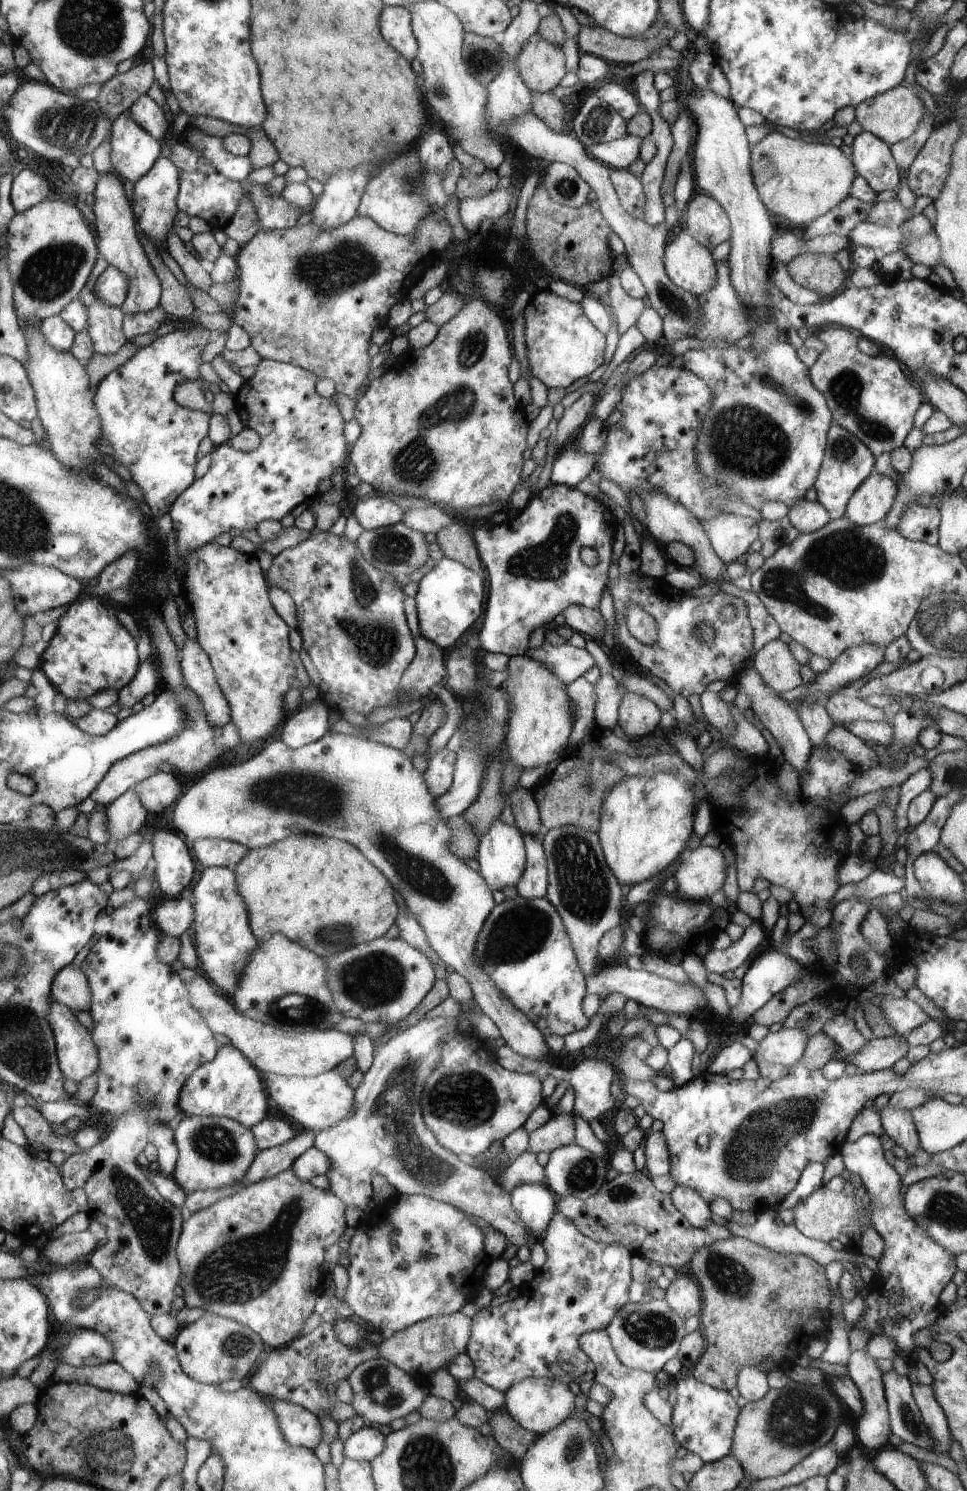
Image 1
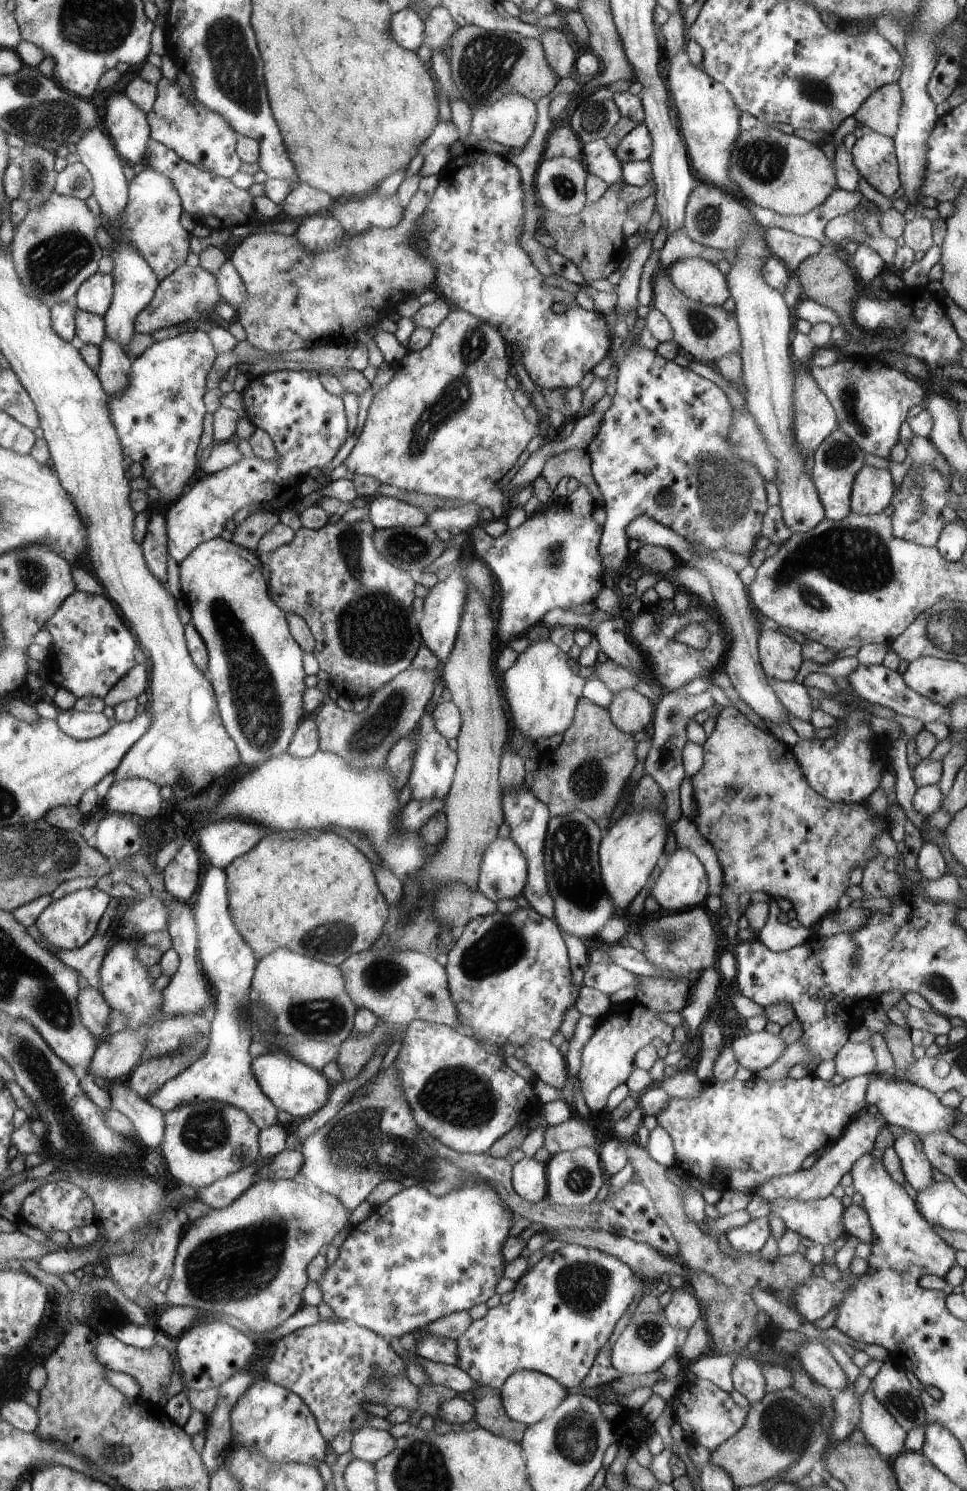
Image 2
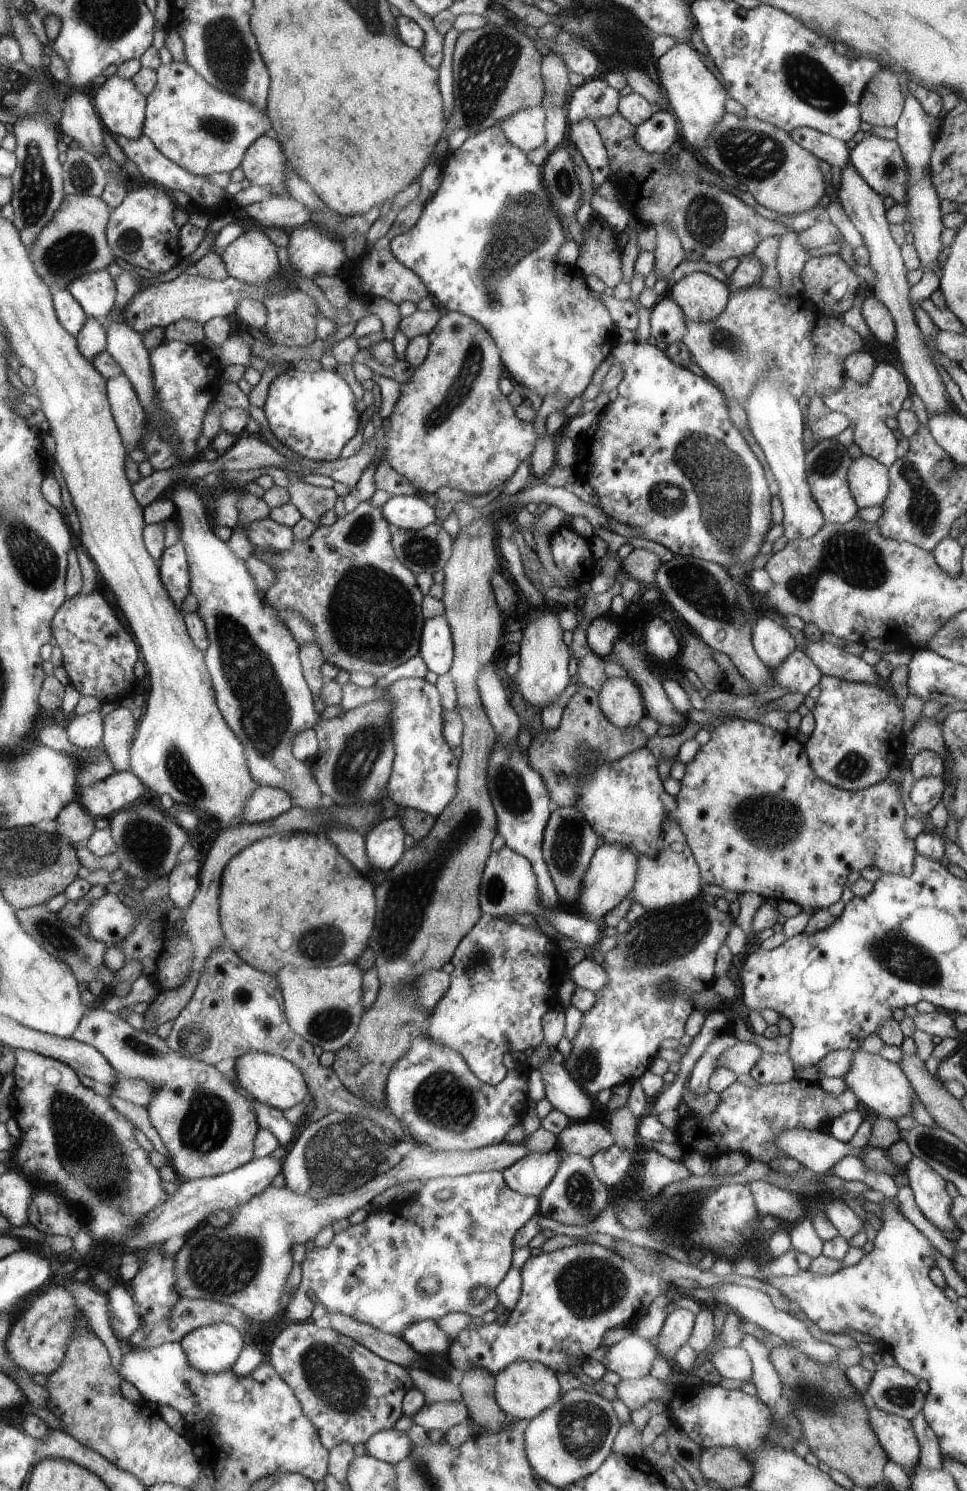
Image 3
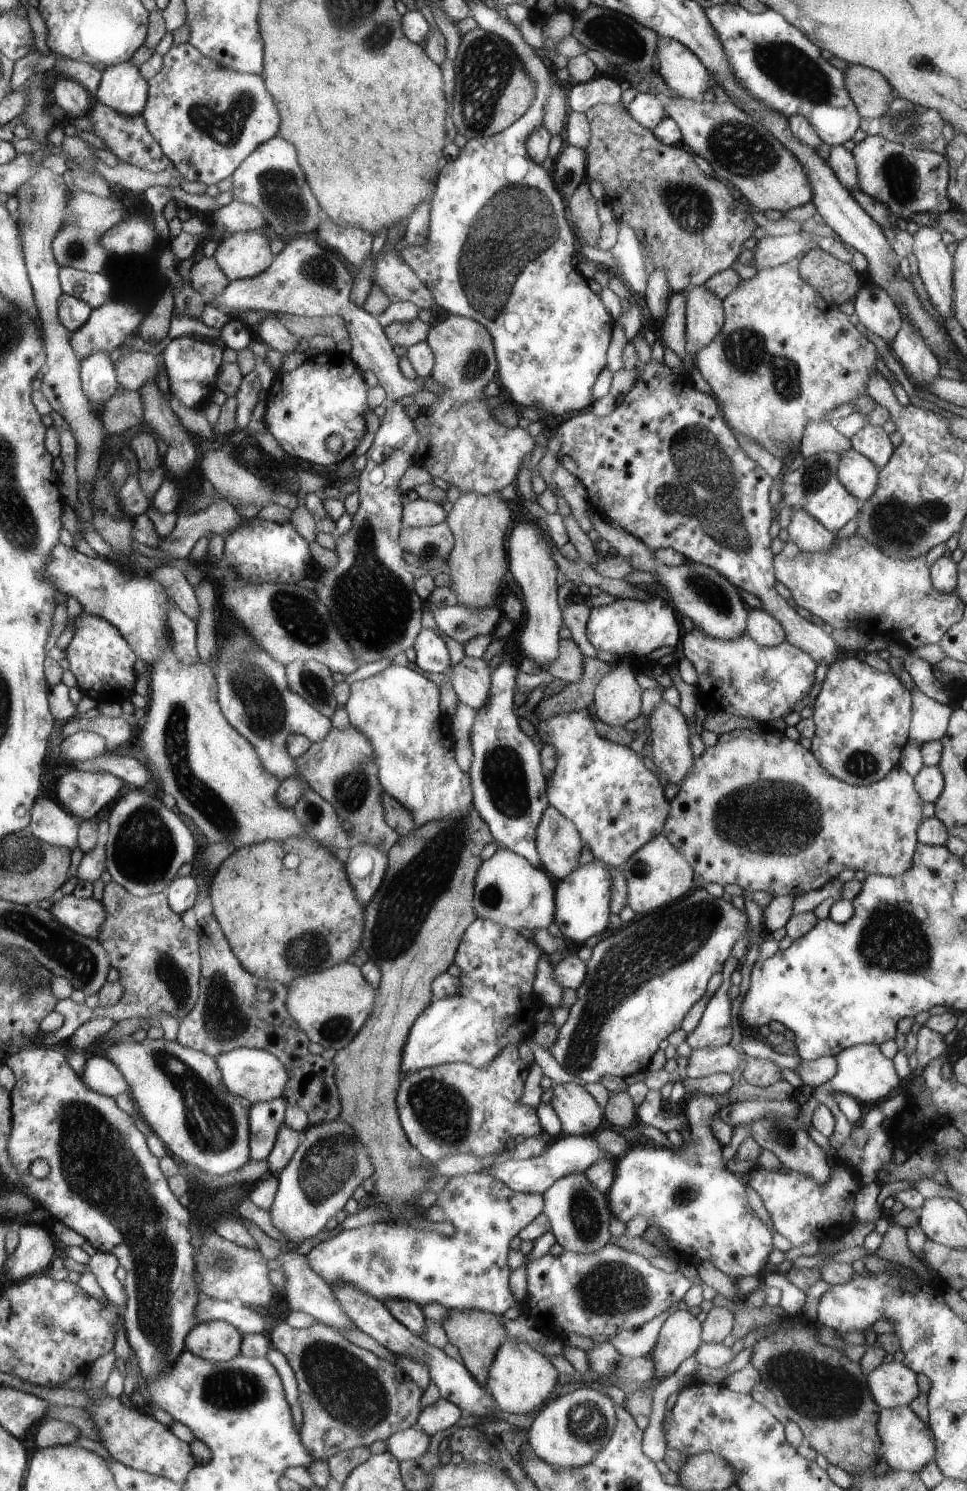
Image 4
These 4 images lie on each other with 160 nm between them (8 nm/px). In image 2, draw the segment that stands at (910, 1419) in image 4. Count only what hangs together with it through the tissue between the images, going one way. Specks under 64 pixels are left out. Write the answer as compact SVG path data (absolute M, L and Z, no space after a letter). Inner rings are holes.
M868 1389L860 1398L858 1428L870 1446L876 1447L885 1459L892 1461L905 1452L907 1431L889 1414L885 1404L874 1396L874 1390Z

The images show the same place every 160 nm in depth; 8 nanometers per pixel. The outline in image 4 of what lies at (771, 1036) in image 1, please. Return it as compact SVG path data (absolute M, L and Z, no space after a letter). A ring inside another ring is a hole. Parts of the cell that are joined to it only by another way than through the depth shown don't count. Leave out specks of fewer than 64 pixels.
M729 1044L693 1050L687 1058L686 1076L688 1079L699 1079L714 1073L732 1074L742 1062L742 1057Z

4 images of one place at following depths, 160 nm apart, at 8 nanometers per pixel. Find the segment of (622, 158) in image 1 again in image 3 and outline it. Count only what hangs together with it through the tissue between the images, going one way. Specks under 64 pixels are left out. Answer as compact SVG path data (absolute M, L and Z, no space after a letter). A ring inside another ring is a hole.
M660 109L637 127L638 146L649 154L664 154L678 140L677 118Z

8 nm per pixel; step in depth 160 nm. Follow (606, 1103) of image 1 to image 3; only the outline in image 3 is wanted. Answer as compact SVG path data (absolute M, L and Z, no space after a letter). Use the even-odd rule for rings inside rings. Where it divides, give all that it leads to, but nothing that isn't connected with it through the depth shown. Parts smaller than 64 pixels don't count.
M696 899L683 906L643 916L631 925L624 940L618 942L614 950L603 954L604 964L601 966L606 968L610 982L606 982L606 986L595 993L596 1004L583 1013L582 1028L572 1040L572 1052L563 1061L569 1074L580 1084L582 1090L586 1090L586 1094L590 1094L590 1098L597 1098L599 1092L614 1086L631 1086L636 1083L649 1071L663 1040L678 1040L685 1035L686 1020L692 1012L690 996L694 992L706 990L706 980L714 980L714 960L724 940L728 938L732 924L734 918L729 912L710 906L706 900ZM668 982L674 984L672 990L666 988Z

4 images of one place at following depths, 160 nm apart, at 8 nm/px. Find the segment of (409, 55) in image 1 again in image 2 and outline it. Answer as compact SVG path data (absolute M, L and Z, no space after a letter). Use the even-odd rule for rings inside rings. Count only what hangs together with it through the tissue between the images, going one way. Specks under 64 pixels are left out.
M403 9L393 14L393 22L390 22L390 34L396 40L398 46L414 53L425 41L425 23L421 16L411 9Z

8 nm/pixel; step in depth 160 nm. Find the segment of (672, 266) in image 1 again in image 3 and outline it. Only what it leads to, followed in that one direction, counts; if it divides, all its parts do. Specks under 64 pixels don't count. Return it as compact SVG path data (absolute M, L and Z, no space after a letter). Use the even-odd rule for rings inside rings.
M700 271L692 273L675 283L667 291L690 321L713 321L725 312L731 297L728 286Z

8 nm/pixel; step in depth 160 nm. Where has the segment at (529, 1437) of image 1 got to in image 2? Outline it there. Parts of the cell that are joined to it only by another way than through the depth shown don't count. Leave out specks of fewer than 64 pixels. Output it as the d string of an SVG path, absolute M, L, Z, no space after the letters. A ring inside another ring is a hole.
M478 1385L478 1388L461 1393L459 1396L474 1406L474 1420L478 1422L479 1427L492 1431L500 1438L522 1442L528 1428L506 1415L499 1390Z

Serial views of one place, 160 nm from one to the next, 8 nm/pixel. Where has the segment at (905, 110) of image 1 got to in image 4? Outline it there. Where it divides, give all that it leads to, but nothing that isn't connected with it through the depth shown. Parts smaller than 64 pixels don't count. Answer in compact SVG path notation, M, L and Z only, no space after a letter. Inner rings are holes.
M848 65L845 82L862 118L884 117L896 98L889 79L867 66Z

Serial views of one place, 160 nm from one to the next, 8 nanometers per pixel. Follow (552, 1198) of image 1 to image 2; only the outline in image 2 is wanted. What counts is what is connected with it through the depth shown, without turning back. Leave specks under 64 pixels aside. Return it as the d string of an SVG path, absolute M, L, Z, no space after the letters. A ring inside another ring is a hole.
M534 1158L513 1163L512 1187L520 1198L534 1204L546 1198L546 1166Z

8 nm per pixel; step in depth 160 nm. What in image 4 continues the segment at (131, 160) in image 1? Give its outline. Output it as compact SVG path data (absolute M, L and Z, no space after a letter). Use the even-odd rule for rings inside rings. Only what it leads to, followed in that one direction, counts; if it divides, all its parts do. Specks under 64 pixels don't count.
M130 61L106 67L96 101L126 116L141 115L148 102L149 83L138 65Z

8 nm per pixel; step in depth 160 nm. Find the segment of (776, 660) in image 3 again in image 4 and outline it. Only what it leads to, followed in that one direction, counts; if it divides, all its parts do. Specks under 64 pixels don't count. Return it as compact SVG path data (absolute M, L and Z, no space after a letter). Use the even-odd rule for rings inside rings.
M762 607L749 608L746 619L745 632L760 646L778 646L785 640L785 632L782 625Z

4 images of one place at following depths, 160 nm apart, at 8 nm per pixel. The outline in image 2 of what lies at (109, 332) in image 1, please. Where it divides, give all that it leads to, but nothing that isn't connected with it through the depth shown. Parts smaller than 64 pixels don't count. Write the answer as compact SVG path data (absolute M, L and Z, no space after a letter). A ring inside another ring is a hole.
M104 336L104 342L98 348L100 348L100 365L95 369L96 374L109 396L116 396L128 386L133 358L108 336Z

